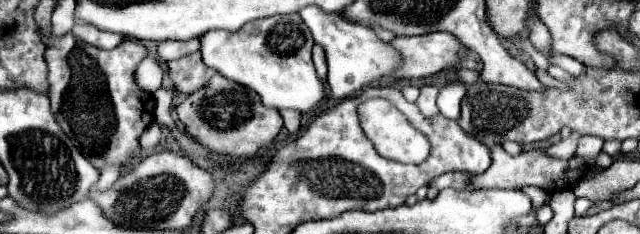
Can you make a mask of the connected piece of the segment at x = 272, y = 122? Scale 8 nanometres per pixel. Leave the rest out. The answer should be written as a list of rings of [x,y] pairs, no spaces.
[[[214,74],[212,80],[190,94],[180,106],[176,106],[178,120],[186,126],[200,144],[210,150],[234,158],[254,156],[262,146],[268,146],[282,128],[280,112],[274,108],[264,108],[260,96],[250,88],[230,82],[220,74]]]

